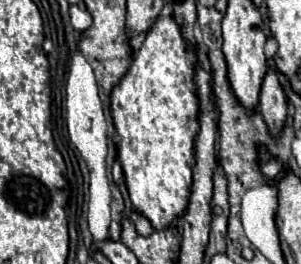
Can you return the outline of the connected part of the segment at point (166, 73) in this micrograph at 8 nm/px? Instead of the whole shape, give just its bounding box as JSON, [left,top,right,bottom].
[110,16,198,230]

